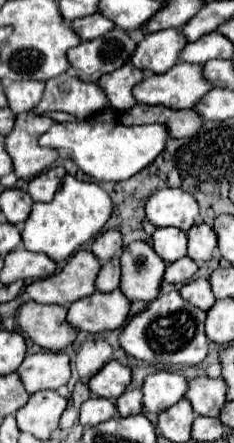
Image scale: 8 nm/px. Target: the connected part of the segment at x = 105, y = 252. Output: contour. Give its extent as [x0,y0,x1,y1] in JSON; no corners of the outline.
[93,229,123,263]

